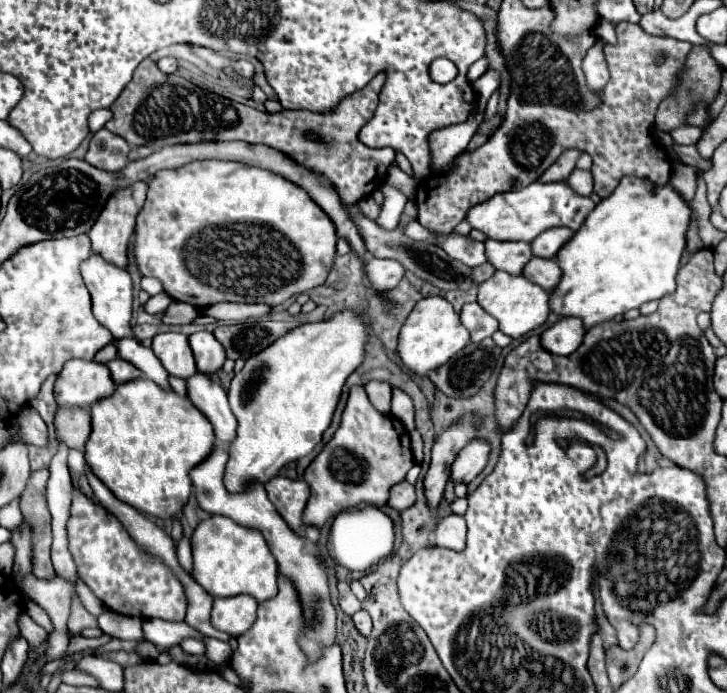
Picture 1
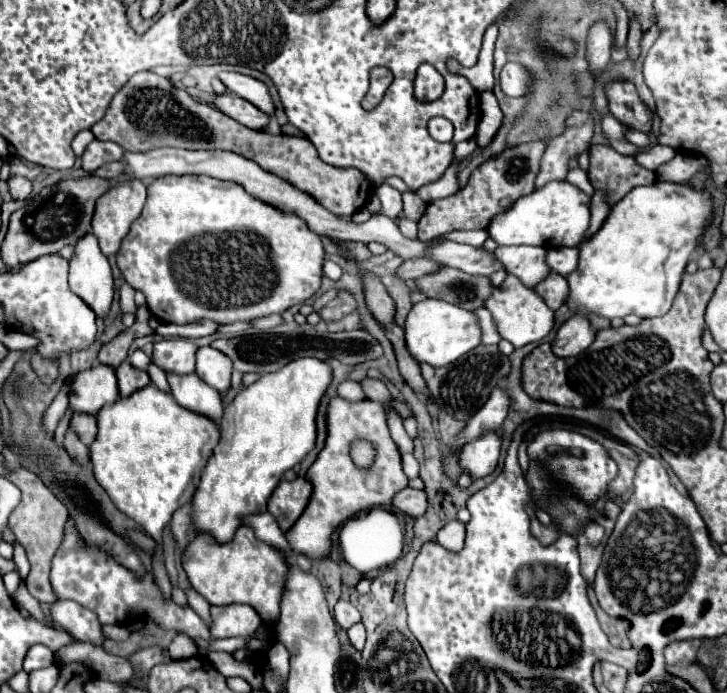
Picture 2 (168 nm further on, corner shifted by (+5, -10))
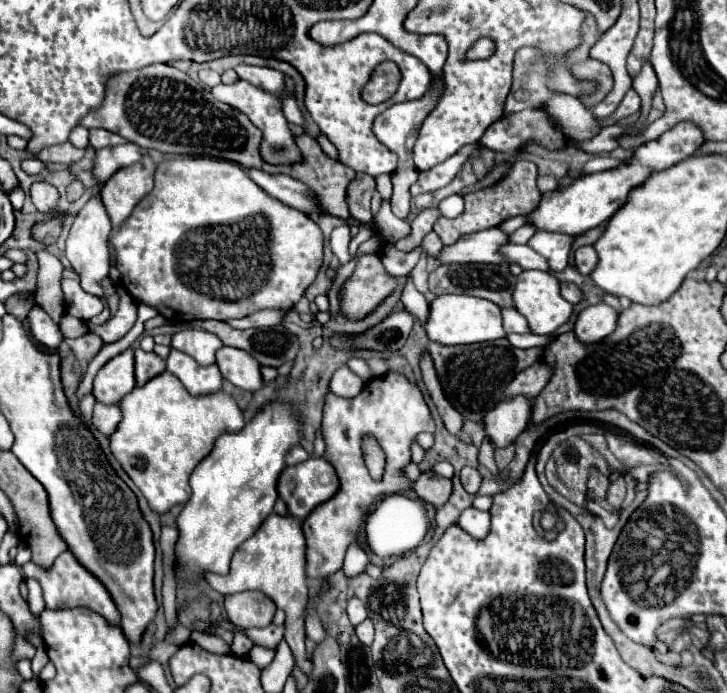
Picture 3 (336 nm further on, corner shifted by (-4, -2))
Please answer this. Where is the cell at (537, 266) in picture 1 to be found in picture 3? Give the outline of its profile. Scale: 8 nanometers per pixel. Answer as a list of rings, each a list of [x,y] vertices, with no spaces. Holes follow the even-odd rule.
[[[561,283],[561,295],[563,295],[563,299],[567,299],[573,305],[583,299],[583,293],[575,283]]]

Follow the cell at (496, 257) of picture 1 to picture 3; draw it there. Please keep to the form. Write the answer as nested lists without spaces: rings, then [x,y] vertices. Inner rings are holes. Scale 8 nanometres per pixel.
[[[539,231],[529,239],[527,245],[533,247],[537,253],[541,253],[549,261],[551,271],[563,271],[569,265],[573,241],[575,241],[575,237],[571,237],[571,235]]]

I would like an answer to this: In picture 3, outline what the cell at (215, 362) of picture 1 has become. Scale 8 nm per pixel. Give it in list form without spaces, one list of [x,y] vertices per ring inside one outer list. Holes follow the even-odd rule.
[[[221,347],[217,351],[217,367],[221,375],[245,391],[259,391],[263,387],[261,365],[253,355],[235,347]]]

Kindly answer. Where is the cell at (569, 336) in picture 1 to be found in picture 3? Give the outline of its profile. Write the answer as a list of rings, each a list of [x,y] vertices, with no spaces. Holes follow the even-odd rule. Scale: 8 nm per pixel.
[[[597,303],[583,309],[575,323],[575,335],[581,343],[597,343],[611,335],[617,327],[619,313],[607,303]]]

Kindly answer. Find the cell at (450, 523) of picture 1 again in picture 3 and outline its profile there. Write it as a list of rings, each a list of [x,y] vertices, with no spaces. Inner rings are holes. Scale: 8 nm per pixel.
[[[469,507],[461,513],[459,521],[457,521],[469,535],[473,535],[475,539],[483,539],[489,533],[491,527],[491,515],[489,511],[479,511],[475,507]]]

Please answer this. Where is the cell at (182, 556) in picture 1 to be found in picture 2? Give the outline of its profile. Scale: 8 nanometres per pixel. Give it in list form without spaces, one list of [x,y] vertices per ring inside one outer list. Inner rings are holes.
[[[188,589],[188,591],[186,591],[186,597],[188,597],[188,605],[190,605],[192,609],[196,609],[196,611],[202,615],[202,619],[206,621],[206,625],[208,625],[208,621],[210,621],[210,617],[208,617],[210,605],[206,603],[206,599],[200,597],[194,589]]]

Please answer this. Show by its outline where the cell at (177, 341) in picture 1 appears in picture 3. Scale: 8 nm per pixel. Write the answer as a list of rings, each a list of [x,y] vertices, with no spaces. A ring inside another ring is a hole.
[[[189,327],[189,329],[183,329],[173,335],[171,347],[185,351],[201,365],[213,365],[215,353],[217,353],[217,349],[223,347],[223,343],[221,343],[221,339],[217,339],[217,335],[213,335],[209,331]]]

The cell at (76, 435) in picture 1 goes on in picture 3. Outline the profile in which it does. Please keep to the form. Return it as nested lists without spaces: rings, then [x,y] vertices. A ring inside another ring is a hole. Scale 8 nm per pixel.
[[[95,403],[95,411],[93,411],[93,425],[105,433],[111,435],[115,433],[119,421],[123,419],[121,415],[121,407],[119,405],[103,405],[103,403]]]

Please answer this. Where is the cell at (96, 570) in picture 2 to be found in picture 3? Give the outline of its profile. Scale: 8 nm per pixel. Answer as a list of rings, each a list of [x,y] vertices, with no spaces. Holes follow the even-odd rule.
[[[71,551],[61,553],[55,563],[47,569],[37,567],[33,563],[23,565],[23,573],[27,579],[33,578],[39,581],[41,589],[43,589],[43,599],[45,599],[45,607],[47,609],[73,609],[73,607],[87,607],[95,613],[99,613],[103,619],[107,619],[107,623],[117,625],[119,623],[119,611],[111,599],[111,595],[107,593],[107,589],[103,587],[103,583],[93,577],[87,569],[81,567],[81,563],[73,557]]]

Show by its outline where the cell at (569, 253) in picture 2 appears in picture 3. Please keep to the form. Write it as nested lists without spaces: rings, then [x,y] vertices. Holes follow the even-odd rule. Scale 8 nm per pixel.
[[[591,245],[579,247],[575,251],[575,267],[579,269],[581,275],[589,275],[597,267],[597,261],[599,261],[597,253],[595,253],[595,249]]]

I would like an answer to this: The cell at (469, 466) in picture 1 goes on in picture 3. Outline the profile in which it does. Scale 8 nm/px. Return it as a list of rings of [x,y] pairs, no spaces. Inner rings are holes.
[[[525,395],[507,397],[485,415],[485,433],[497,447],[511,445],[519,433],[527,429],[533,411],[533,401]]]

